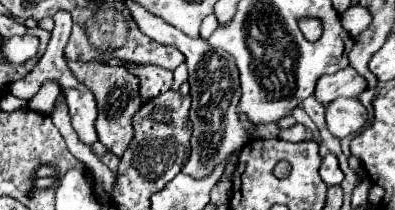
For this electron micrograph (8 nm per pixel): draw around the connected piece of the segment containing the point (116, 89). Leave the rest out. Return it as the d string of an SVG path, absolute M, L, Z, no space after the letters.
M67 60L67 66L73 70L73 74L77 76L77 80L81 80L93 94L95 94L95 102L99 108L99 116L97 116L97 134L99 134L99 142L115 156L121 156L129 144L129 140L133 138L133 126L129 124L133 112L137 112L137 108L143 104L143 100L139 98L139 84L137 78L129 72L125 72L123 66L107 66L101 62L73 62Z

